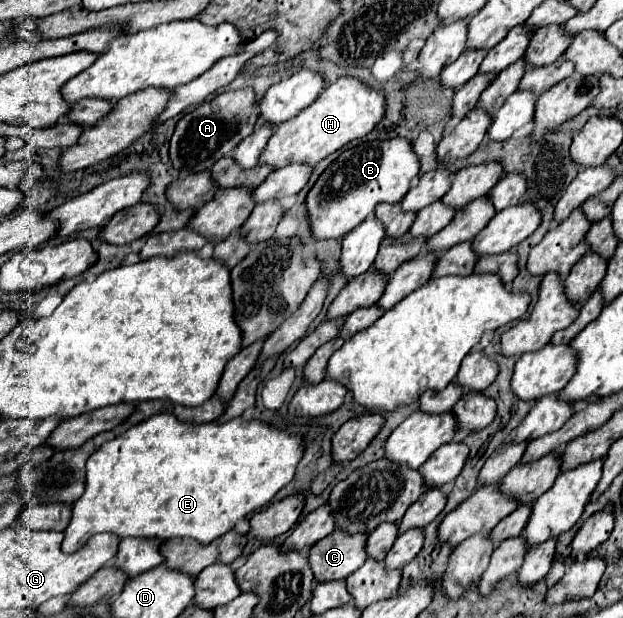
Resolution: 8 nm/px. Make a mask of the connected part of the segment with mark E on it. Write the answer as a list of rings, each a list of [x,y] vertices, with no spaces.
[[[169,413],[153,415],[147,421],[131,427],[115,441],[107,441],[87,461],[85,493],[73,503],[73,517],[65,529],[63,553],[75,553],[95,533],[117,533],[119,537],[191,537],[199,543],[227,533],[235,523],[255,509],[267,505],[275,493],[285,487],[305,451],[303,435],[273,427],[271,423],[235,417],[219,423],[179,421]]]

